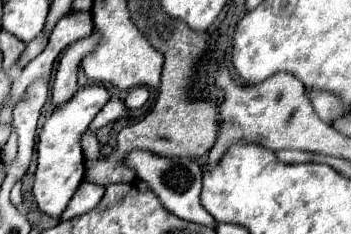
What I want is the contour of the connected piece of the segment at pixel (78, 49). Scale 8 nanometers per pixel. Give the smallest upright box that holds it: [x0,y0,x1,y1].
[52,35,98,109]

